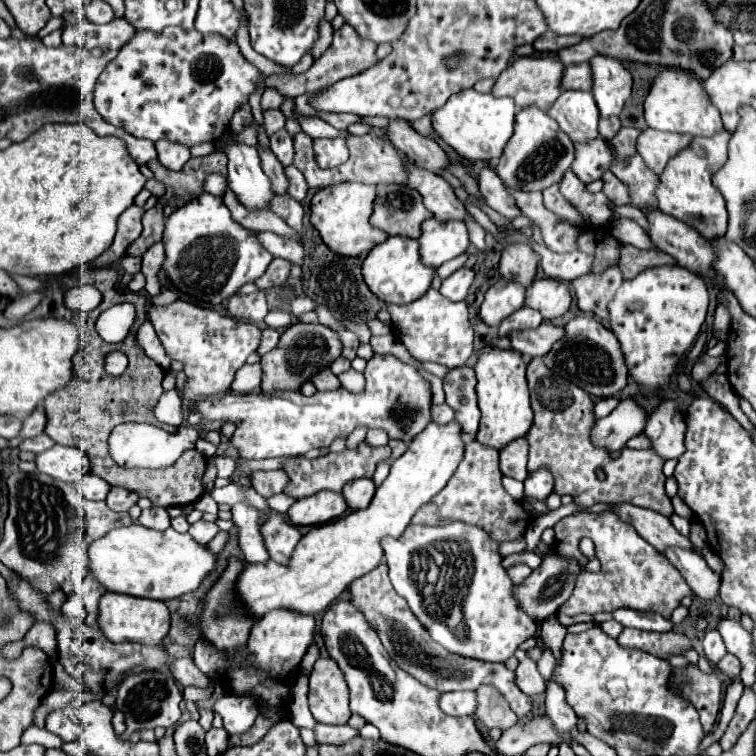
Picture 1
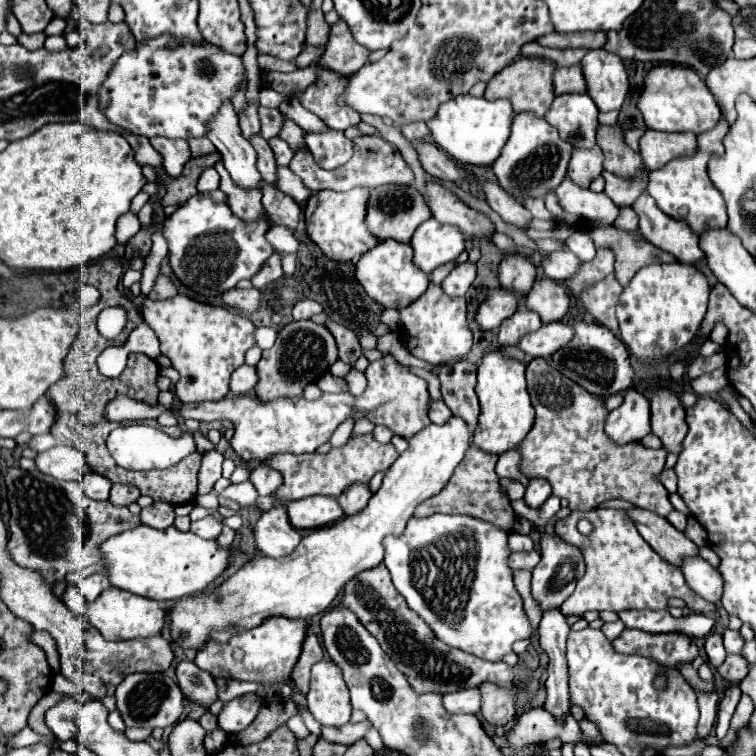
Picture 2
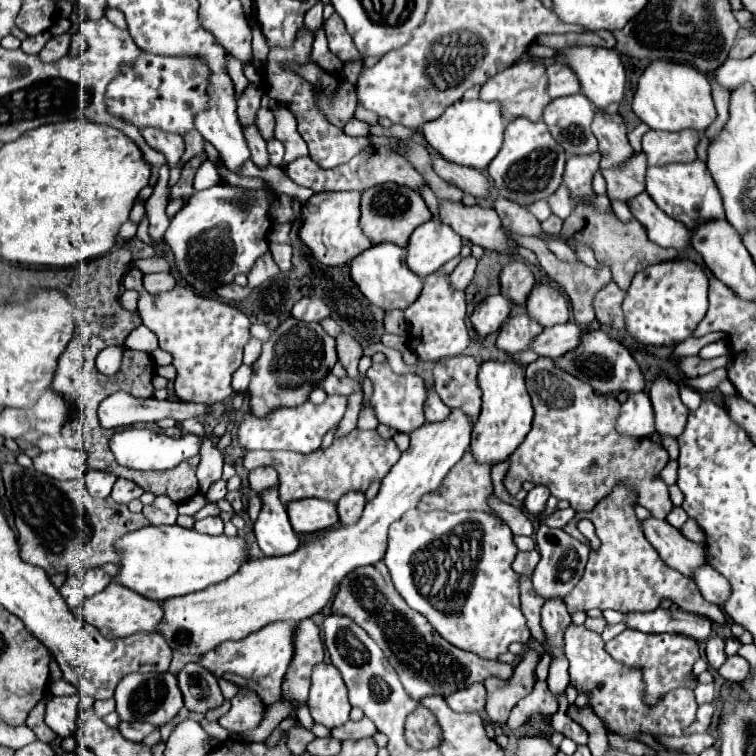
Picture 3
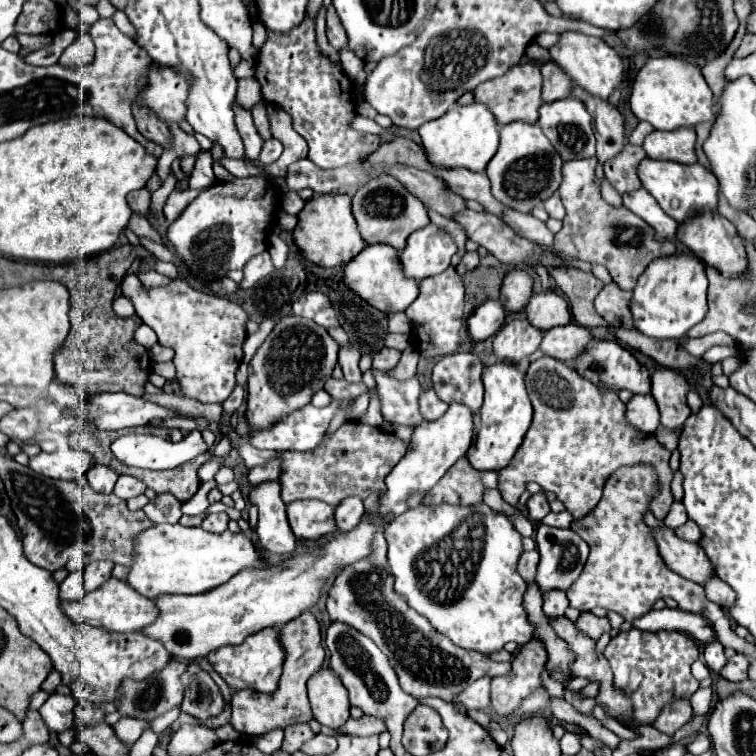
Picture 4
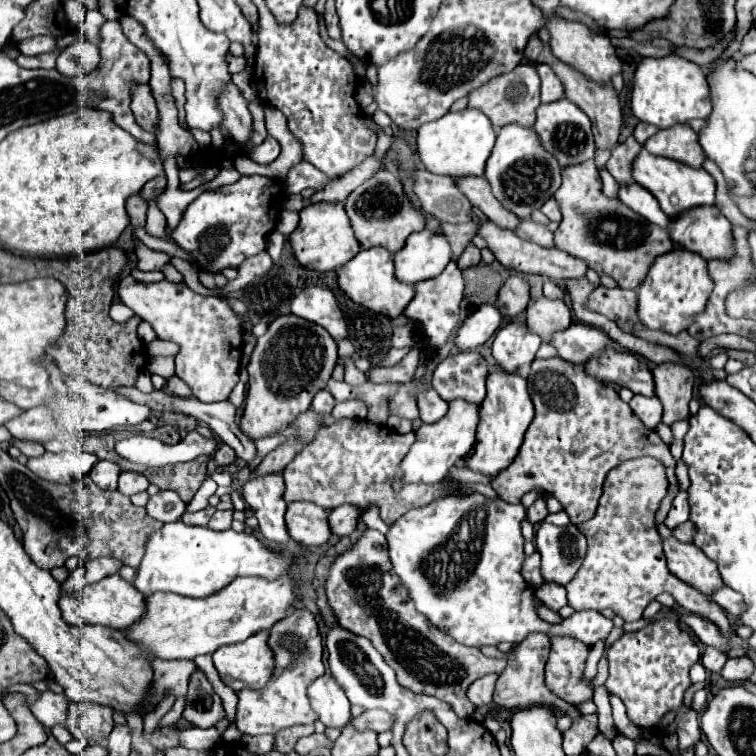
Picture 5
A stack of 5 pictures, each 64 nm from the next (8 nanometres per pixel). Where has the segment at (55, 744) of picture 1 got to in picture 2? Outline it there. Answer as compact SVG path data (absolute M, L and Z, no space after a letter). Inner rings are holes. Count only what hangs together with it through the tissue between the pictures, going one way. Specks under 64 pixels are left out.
M22 728L22 732L18 732L12 740L8 740L8 744L12 744L12 748L20 748L20 746L30 746L30 744L36 744L36 742L44 742L48 746L52 746L56 740L54 738L44 738L40 734L36 734L32 728Z

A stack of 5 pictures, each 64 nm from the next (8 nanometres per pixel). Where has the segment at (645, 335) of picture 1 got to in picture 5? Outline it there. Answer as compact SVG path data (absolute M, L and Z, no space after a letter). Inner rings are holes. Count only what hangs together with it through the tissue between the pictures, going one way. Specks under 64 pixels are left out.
M676 248L658 256L652 268L648 270L644 282L638 288L638 316L648 328L660 328L670 334L686 330L694 316L700 314L706 306L706 300L712 292L712 278L708 276L706 260L688 252L686 248Z

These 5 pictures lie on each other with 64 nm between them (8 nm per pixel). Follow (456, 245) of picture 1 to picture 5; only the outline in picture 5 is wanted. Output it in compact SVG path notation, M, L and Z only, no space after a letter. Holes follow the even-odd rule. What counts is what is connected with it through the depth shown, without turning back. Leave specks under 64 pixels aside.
M420 230L408 236L404 248L394 254L396 278L404 284L416 284L438 276L452 258L450 244L444 236Z

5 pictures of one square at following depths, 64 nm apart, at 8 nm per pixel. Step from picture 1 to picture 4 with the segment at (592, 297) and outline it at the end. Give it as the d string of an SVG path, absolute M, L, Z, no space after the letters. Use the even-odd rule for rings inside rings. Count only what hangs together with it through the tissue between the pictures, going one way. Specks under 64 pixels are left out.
M608 284L596 296L594 308L612 326L632 328L634 324L632 324L632 314L630 314L630 308L628 308L630 298L632 298L632 292L624 292L616 284Z

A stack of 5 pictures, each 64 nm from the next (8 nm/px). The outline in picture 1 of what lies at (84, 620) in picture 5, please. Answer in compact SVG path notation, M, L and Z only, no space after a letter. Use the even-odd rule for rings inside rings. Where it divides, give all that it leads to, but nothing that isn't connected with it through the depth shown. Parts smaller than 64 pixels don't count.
M106 592L98 604L98 628L110 642L140 642L158 644L168 634L170 612L160 600L140 600L118 592Z

